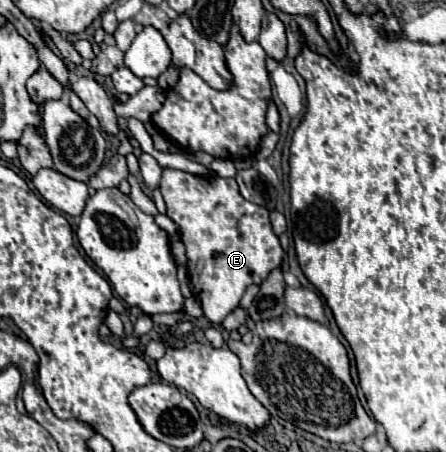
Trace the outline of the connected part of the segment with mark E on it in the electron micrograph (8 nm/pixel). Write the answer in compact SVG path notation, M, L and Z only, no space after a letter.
M165 170L161 194L167 204L167 216L183 232L193 294L199 298L205 318L221 324L237 308L245 288L261 284L283 260L283 248L271 230L269 210L247 202L235 178L219 178L215 174L193 176L179 170Z

